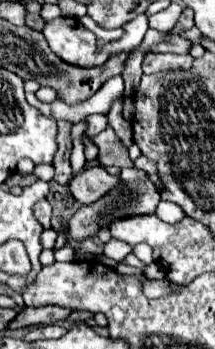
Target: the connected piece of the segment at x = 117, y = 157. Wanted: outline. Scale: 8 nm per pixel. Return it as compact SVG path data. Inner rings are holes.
M107 126L99 136L93 138L93 142L99 148L99 158L103 162L103 166L127 166L133 168L133 162L129 160L127 148L121 144L119 136L113 132L111 126Z

